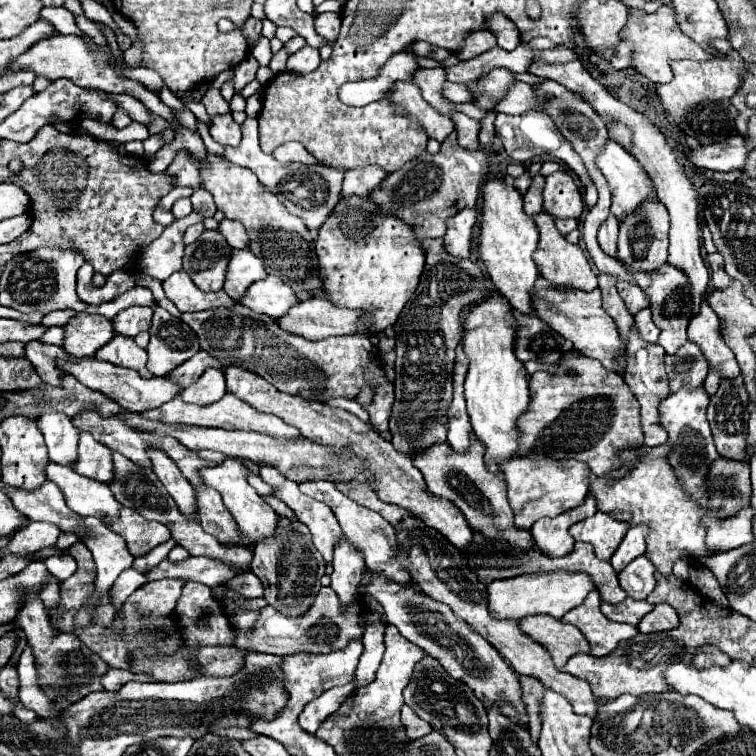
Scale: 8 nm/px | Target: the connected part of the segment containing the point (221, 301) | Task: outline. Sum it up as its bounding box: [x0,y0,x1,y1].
[163,270,235,312]

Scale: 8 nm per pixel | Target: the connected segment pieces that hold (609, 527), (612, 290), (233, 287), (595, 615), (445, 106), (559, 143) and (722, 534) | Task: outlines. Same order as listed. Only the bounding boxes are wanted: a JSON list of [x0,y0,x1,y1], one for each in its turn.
[[569,510,629,560],[599,274,633,342],[223,250,267,302],[561,590,639,656],[413,68,455,118],[495,112,591,188],[705,508,753,552]]

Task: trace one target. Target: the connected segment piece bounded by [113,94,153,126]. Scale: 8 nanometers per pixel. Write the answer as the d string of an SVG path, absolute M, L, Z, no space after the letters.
M117 94L117 96L113 96L113 98L117 98L117 106L121 106L135 122L139 122L139 124L143 124L143 126L149 126L151 124L151 114L149 114L149 110L145 108L145 104L141 102L141 100L137 100L135 96L131 96L131 94Z

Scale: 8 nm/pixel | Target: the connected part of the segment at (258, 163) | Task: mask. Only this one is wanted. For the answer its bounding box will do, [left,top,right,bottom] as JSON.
[225,118,343,230]

